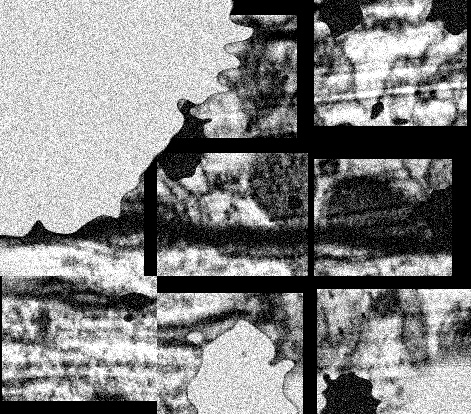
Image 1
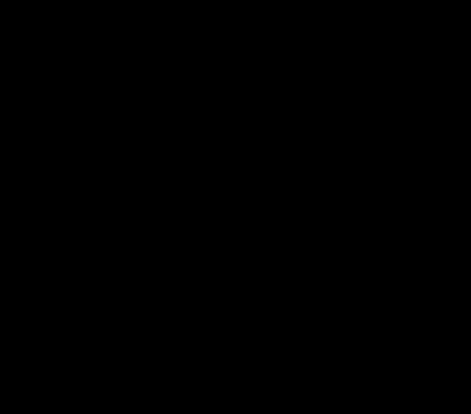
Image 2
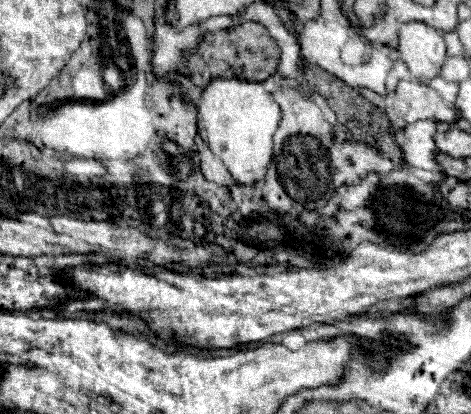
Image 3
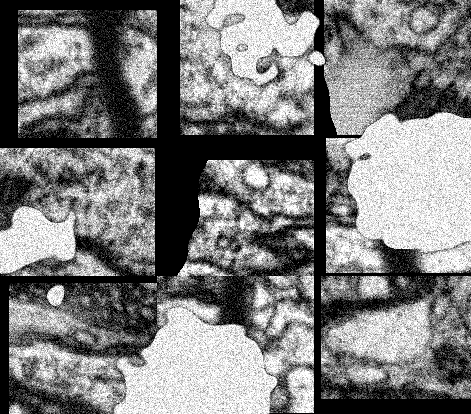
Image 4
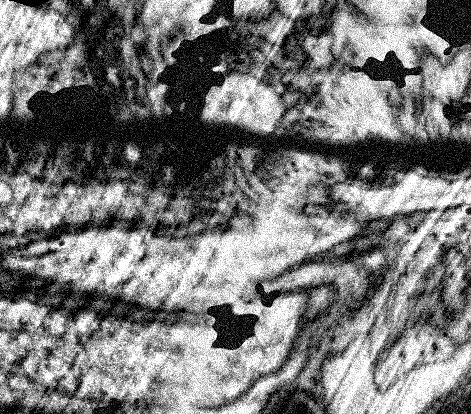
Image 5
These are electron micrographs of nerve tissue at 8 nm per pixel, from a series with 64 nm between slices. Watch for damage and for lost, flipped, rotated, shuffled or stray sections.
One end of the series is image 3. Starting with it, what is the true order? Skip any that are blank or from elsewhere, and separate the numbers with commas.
3, 4, 5, 1

